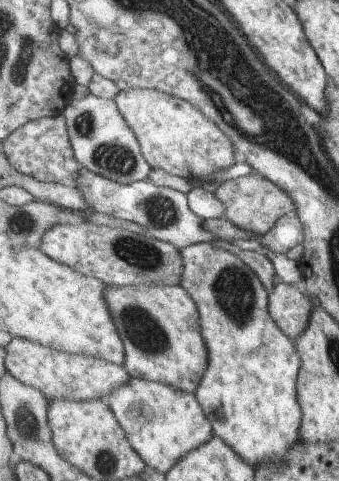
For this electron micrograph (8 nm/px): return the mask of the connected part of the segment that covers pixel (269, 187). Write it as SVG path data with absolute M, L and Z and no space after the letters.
M251 172L249 175L226 182L217 192L227 207L225 218L235 223L238 227L251 231L254 235L267 234L276 222L285 215L297 213L297 205L293 197L284 191L272 180L266 179L259 172Z

